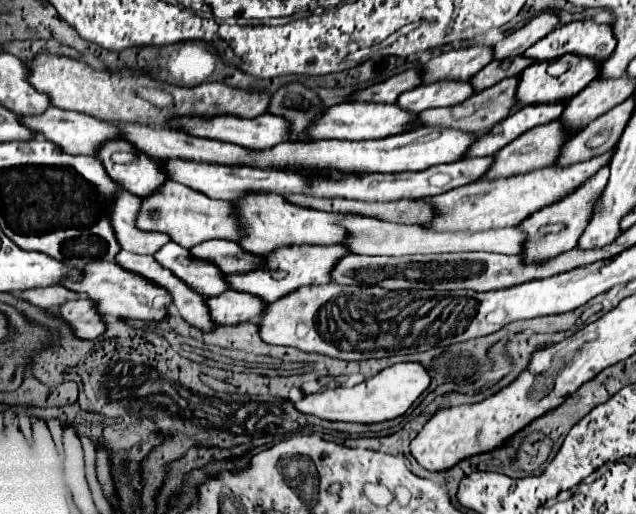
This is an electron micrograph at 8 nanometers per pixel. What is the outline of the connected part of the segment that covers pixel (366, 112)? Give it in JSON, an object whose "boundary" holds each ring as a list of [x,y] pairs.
{"boundary":[[[345,102],[325,110],[319,122],[309,128],[309,134],[315,140],[377,140],[389,138],[393,134],[403,134],[405,130],[415,130],[413,122],[417,122],[415,114],[407,114],[407,110],[397,108],[395,104],[373,104],[373,102]]]}

